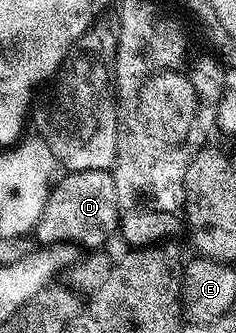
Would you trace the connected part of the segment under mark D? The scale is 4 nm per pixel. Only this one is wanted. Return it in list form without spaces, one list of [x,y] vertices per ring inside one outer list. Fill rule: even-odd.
[[[89,170],[63,173],[55,181],[48,196],[48,204],[44,204],[44,212],[40,216],[33,237],[39,238],[46,248],[59,244],[73,244],[75,247],[102,248],[106,245],[106,237],[115,233],[120,221],[120,199],[114,187],[113,173],[105,170]]]

